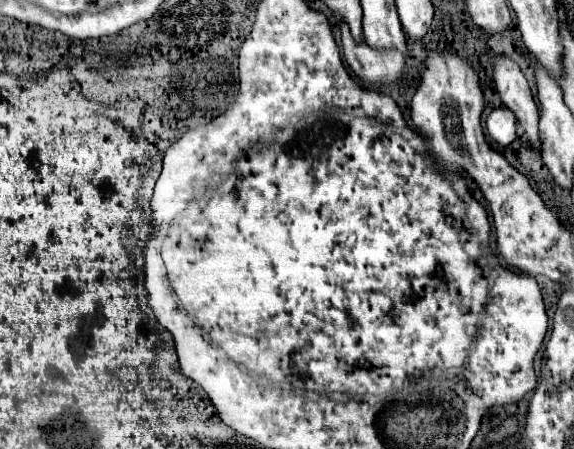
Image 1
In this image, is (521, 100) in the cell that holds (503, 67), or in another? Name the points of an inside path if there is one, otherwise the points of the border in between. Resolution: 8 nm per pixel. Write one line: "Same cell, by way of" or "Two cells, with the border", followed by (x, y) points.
Same cell, by way of (506, 76), (514, 88)

